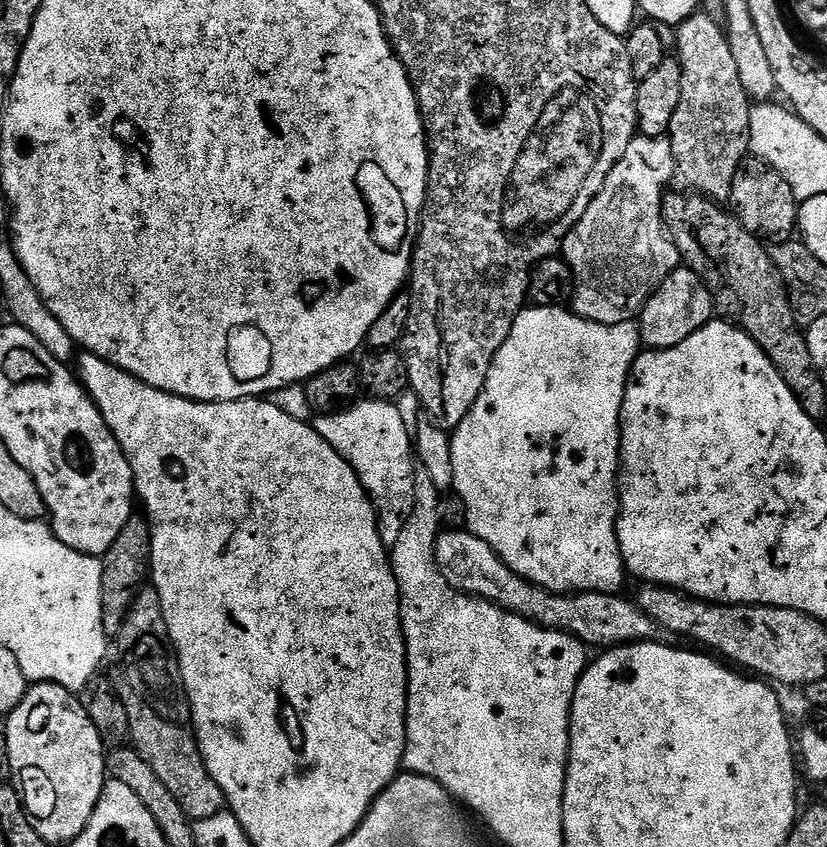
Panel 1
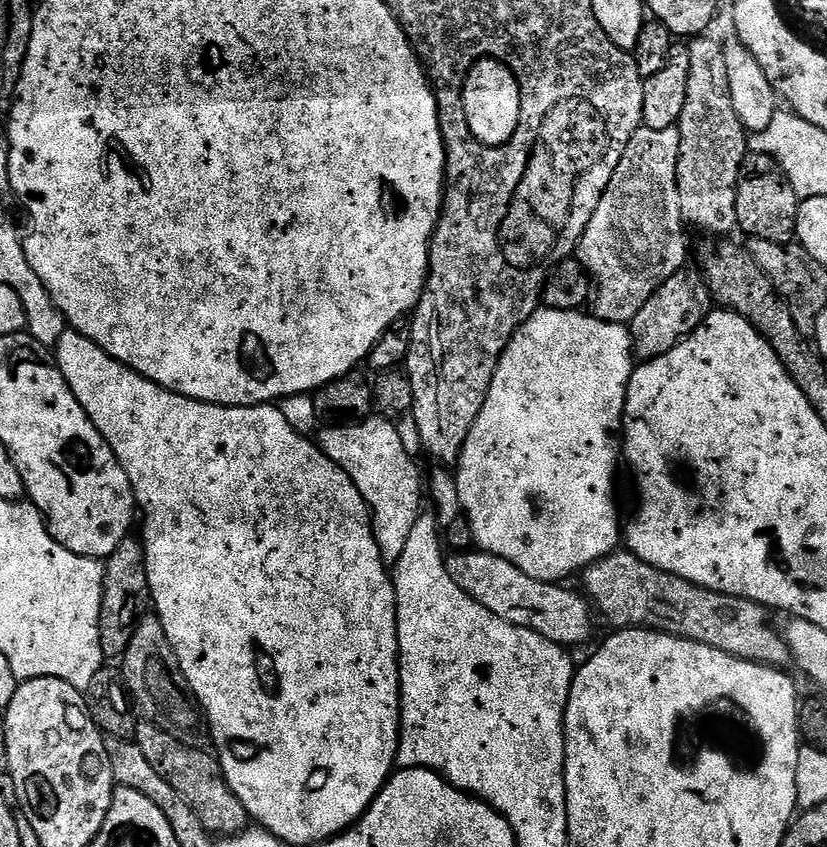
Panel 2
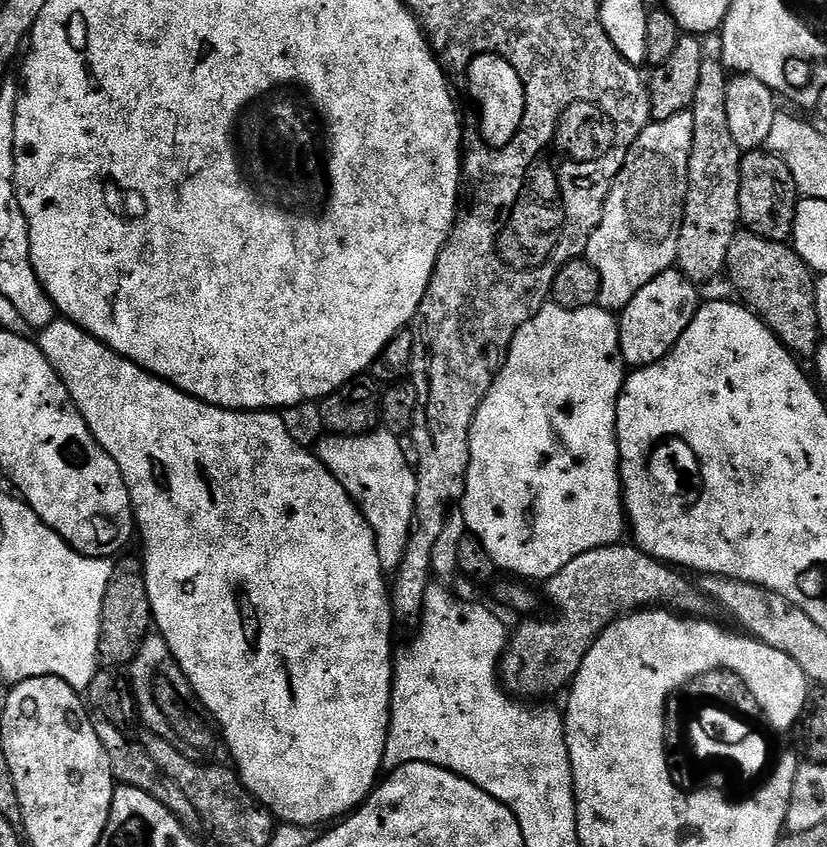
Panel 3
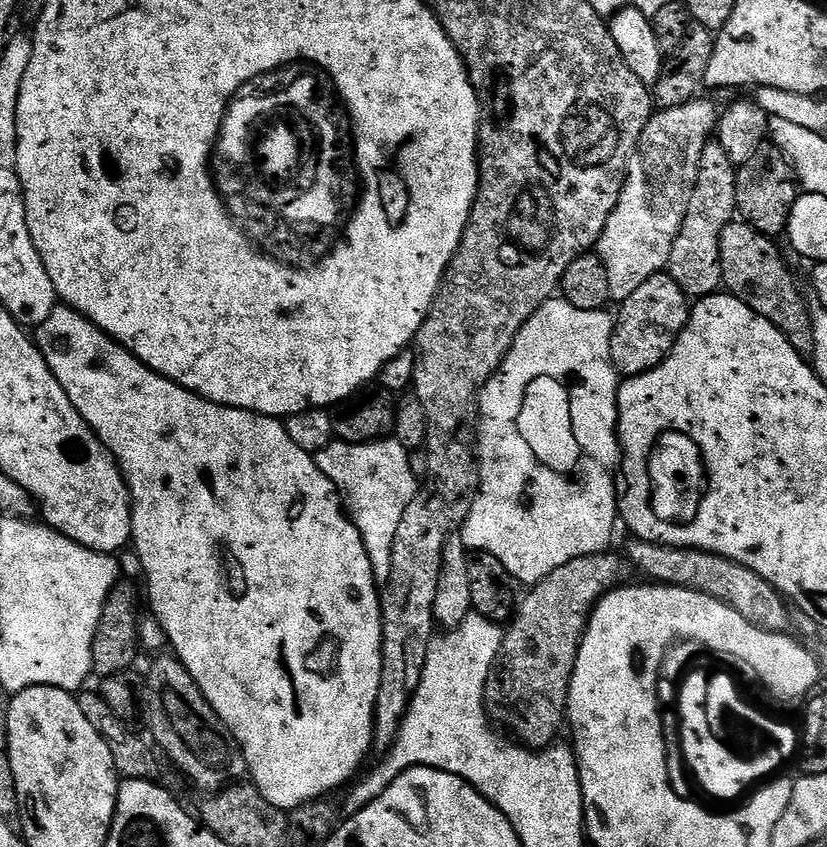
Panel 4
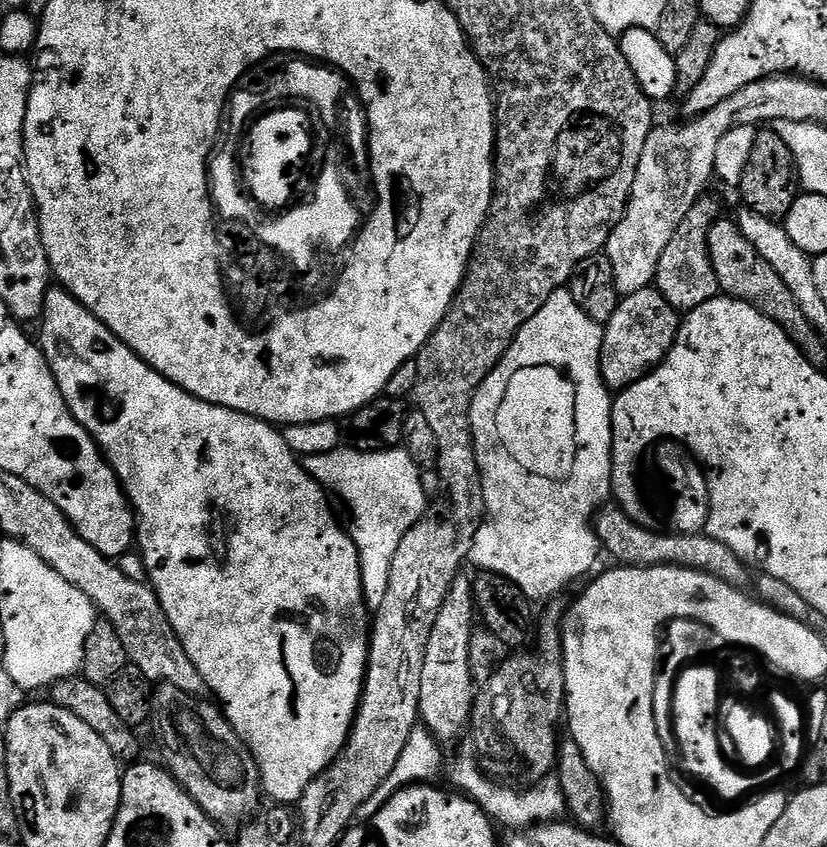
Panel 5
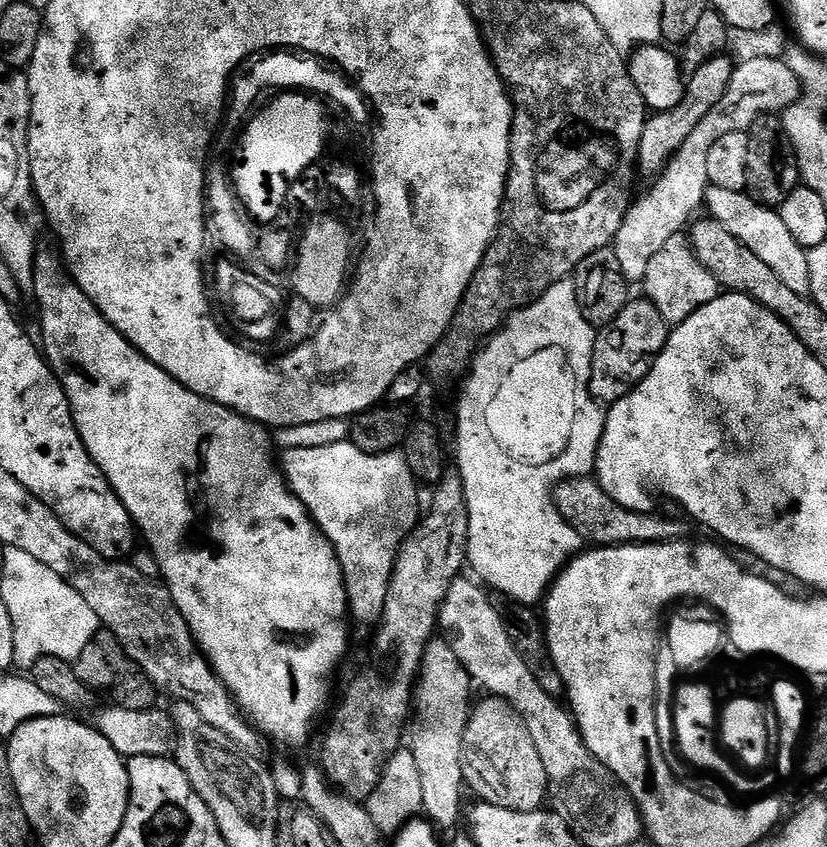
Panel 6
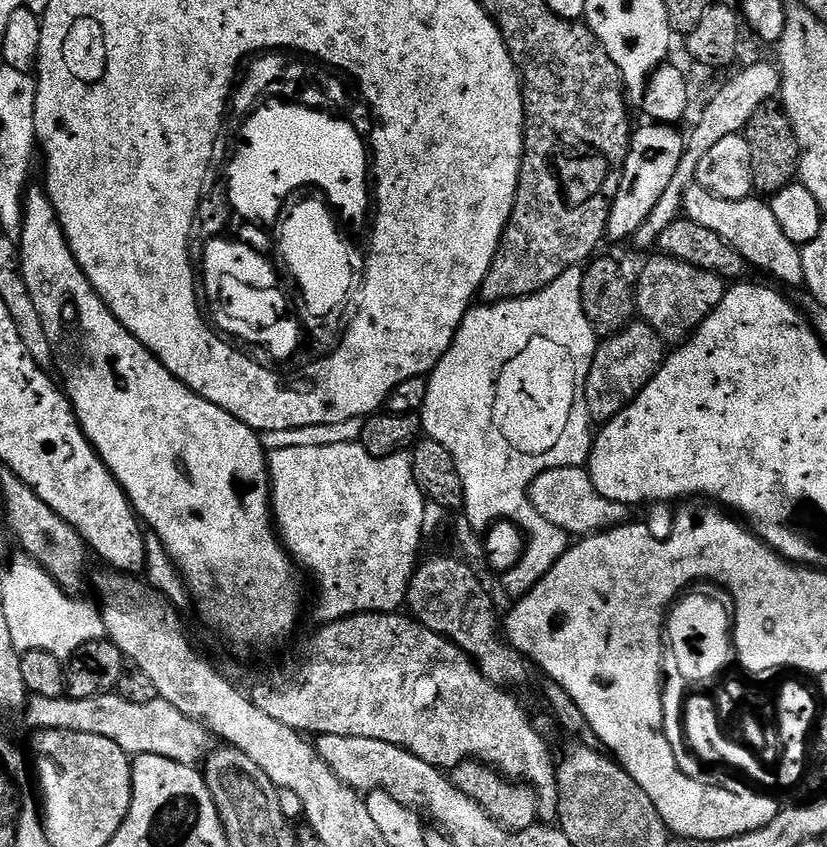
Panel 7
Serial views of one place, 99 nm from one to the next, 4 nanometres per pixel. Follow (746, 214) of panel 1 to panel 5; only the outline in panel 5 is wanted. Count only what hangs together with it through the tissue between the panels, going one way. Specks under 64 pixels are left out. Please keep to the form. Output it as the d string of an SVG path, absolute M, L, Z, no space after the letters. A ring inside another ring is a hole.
M764 126L757 131L754 150L750 150L750 162L746 162L738 192L744 199L743 207L747 211L757 212L777 222L785 219L797 196L801 194L800 172L796 168L794 154L771 127Z

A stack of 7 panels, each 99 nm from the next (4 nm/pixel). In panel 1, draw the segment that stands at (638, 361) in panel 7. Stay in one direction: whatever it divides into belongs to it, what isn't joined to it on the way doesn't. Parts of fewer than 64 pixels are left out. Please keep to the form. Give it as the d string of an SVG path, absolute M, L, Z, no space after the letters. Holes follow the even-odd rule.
M687 266L675 268L672 273L658 286L658 290L646 302L640 311L638 327L640 329L640 342L645 349L673 348L699 328L708 325L713 319L714 305L712 295L698 274L694 274Z

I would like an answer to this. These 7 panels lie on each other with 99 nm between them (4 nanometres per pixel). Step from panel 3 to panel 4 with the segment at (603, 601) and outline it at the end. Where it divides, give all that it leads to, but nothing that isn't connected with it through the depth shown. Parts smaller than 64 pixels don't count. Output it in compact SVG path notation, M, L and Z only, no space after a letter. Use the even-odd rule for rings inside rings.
M611 551L599 552L597 556L574 558L566 562L566 566L558 566L558 570L546 574L546 578L531 585L525 591L528 593L525 594L524 601L515 605L514 615L507 625L504 640L500 643L500 652L496 655L496 665L492 667L492 673L488 675L484 687L484 707L489 717L496 719L497 716L523 747L533 750L549 747L555 741L552 739L555 738L560 723L565 723L568 687L572 685L576 652L580 649L580 640L588 626L588 617L606 593L621 587L629 579L627 576L630 568L625 557L612 555Z

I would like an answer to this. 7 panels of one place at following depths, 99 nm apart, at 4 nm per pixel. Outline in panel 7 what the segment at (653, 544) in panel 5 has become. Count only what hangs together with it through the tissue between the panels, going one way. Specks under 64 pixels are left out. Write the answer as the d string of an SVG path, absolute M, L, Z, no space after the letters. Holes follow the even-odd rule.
M583 467L551 468L538 474L528 487L528 500L546 522L554 522L572 538L583 538L594 532L607 532L629 519L629 505L602 498Z

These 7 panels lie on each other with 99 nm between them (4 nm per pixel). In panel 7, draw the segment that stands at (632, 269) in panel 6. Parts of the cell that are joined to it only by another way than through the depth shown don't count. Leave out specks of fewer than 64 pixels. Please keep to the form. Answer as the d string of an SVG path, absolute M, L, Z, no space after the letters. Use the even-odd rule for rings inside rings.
M775 63L752 64L749 68L742 69L737 76L730 77L717 90L716 97L705 106L704 113L701 114L692 136L690 132L687 137L682 162L678 166L670 186L666 186L666 194L662 194L662 198L658 198L658 206L654 206L654 210L650 210L650 218L646 218L646 222L636 232L634 244L640 248L648 248L651 244L653 247L659 241L662 230L666 230L666 226L670 226L675 220L681 219L684 190L695 181L698 162L702 160L703 155L717 142L722 142L722 138L743 133L744 127L750 122L750 114L754 114L754 110L758 110L758 106L769 103L779 91L780 69Z

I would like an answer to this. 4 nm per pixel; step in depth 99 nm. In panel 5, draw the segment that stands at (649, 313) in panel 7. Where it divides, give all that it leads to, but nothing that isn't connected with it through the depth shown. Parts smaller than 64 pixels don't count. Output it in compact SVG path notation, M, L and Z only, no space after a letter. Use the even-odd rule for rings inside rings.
M707 198L697 200L686 218L682 218L678 230L674 230L674 238L670 238L666 250L662 250L662 258L658 258L654 286L660 291L662 298L666 298L666 302L670 302L670 306L674 306L681 314L687 314L721 295L718 274L714 274L708 253L708 231L720 215L720 208L714 201Z

